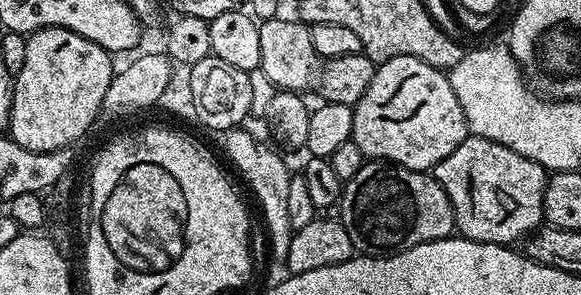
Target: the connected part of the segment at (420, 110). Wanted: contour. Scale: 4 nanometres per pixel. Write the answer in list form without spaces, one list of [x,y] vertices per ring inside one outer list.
[[[397,55],[382,61],[374,69],[371,86],[367,86],[363,98],[353,108],[351,138],[362,154],[370,161],[397,164],[401,168],[410,168],[416,172],[436,169],[437,163],[451,155],[471,132],[468,122],[465,121],[466,105],[447,76],[446,71],[411,55]]]

